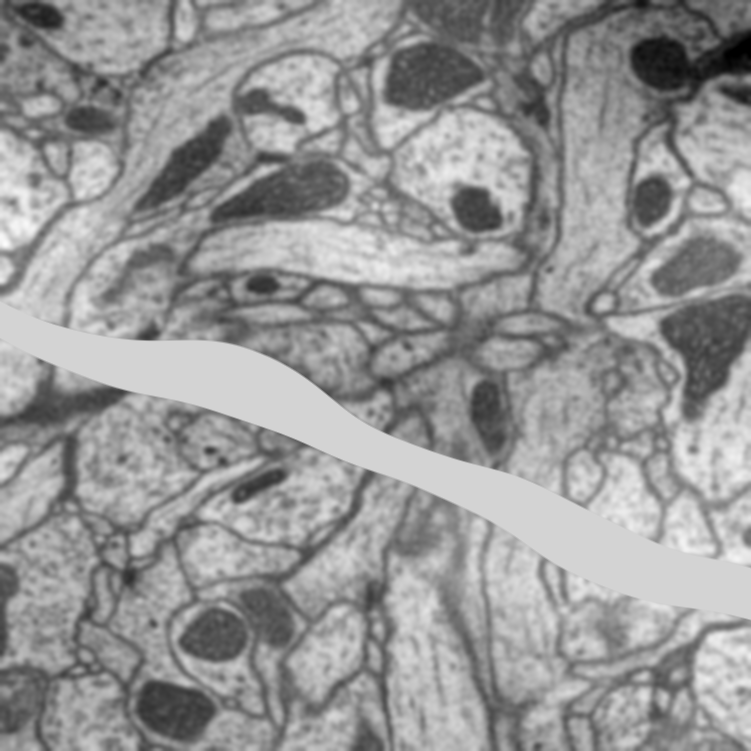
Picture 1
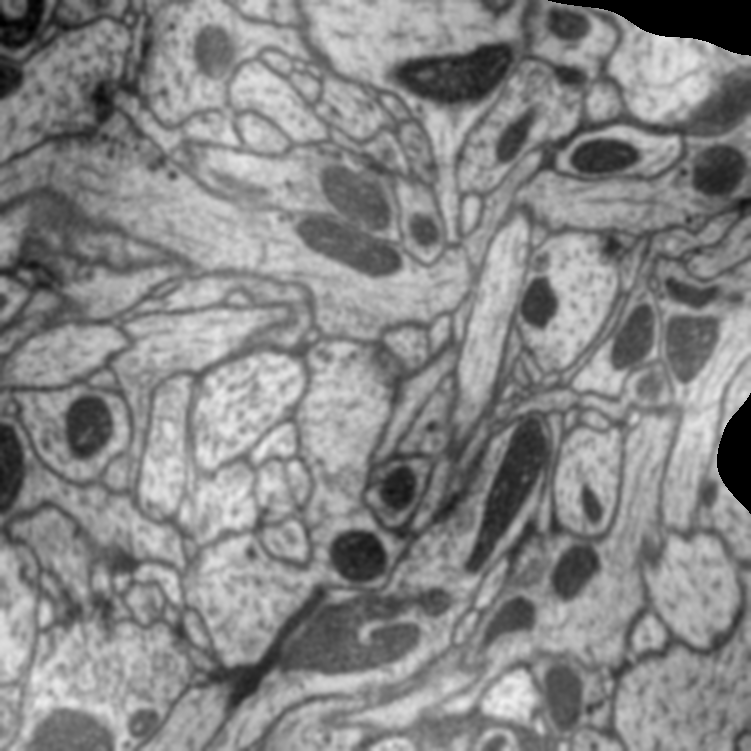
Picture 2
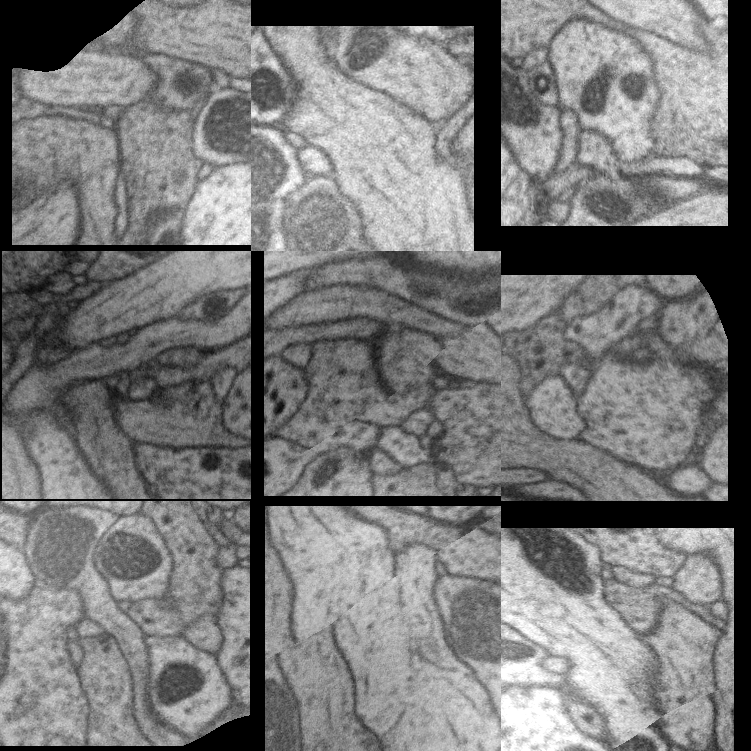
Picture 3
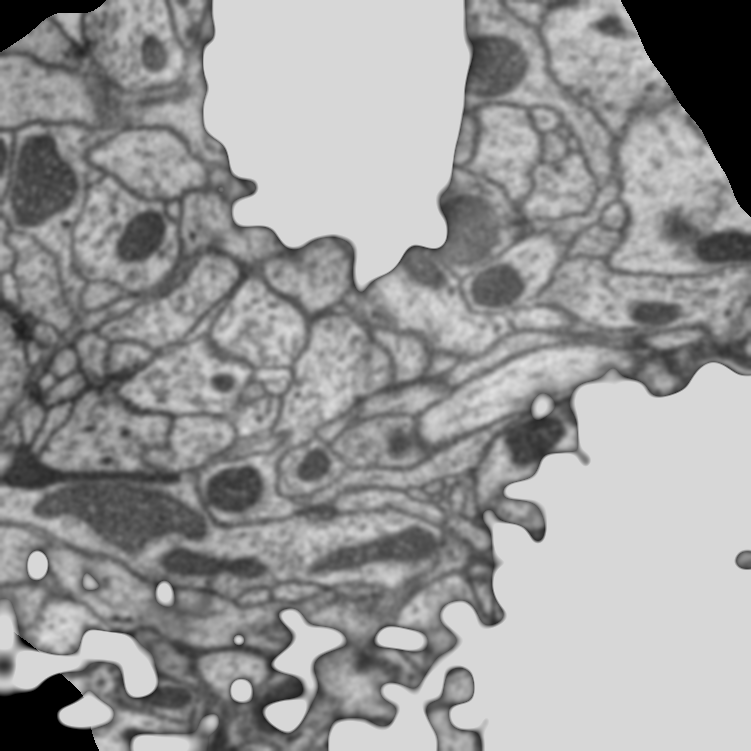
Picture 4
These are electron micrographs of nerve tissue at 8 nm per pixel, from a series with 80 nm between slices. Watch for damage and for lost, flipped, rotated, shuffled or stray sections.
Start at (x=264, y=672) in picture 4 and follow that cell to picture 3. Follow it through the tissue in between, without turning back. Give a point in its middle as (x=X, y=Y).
(x=552, y=407)

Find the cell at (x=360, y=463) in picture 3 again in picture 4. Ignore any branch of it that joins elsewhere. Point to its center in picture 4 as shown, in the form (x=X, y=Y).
(x=159, y=322)

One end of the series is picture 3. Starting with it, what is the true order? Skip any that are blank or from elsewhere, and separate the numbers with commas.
3, 1, 2, 4

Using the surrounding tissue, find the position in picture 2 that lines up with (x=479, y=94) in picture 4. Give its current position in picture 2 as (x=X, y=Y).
(x=229, y=77)

